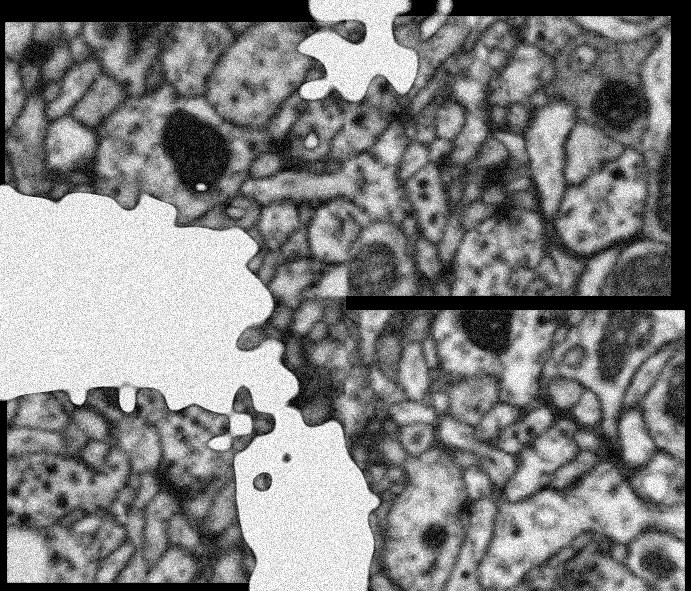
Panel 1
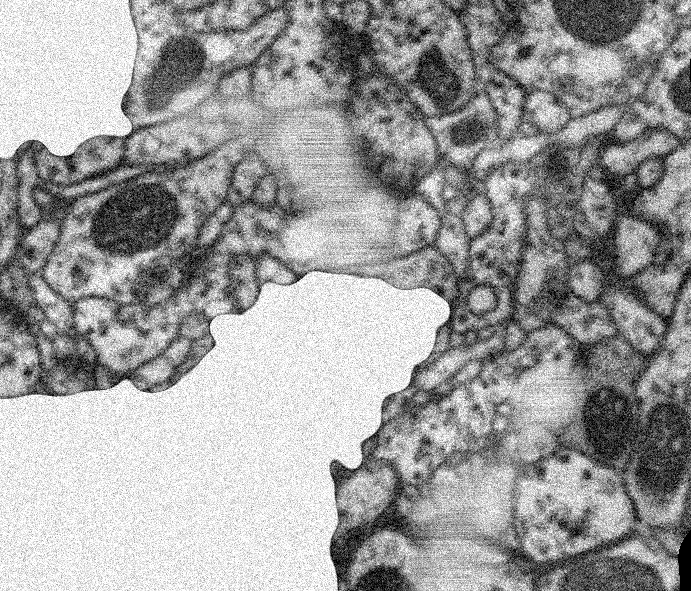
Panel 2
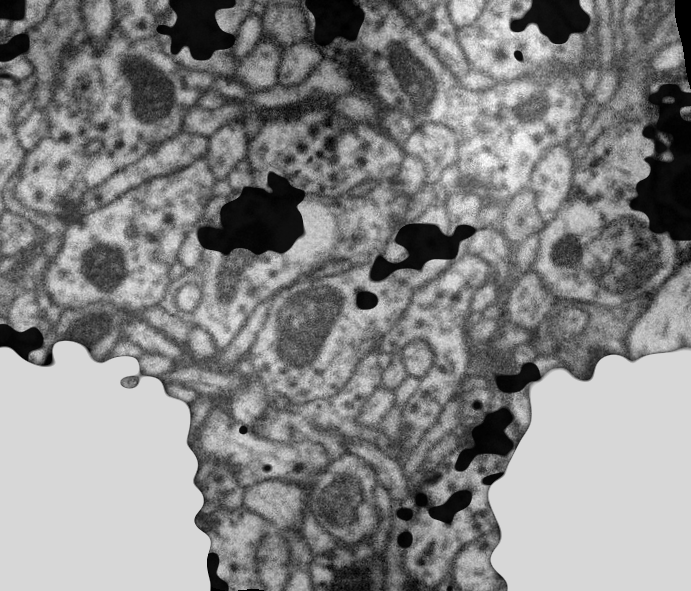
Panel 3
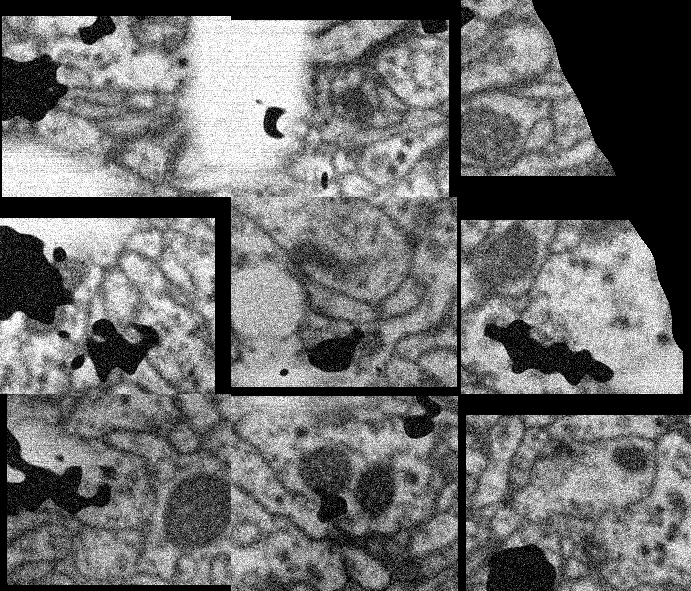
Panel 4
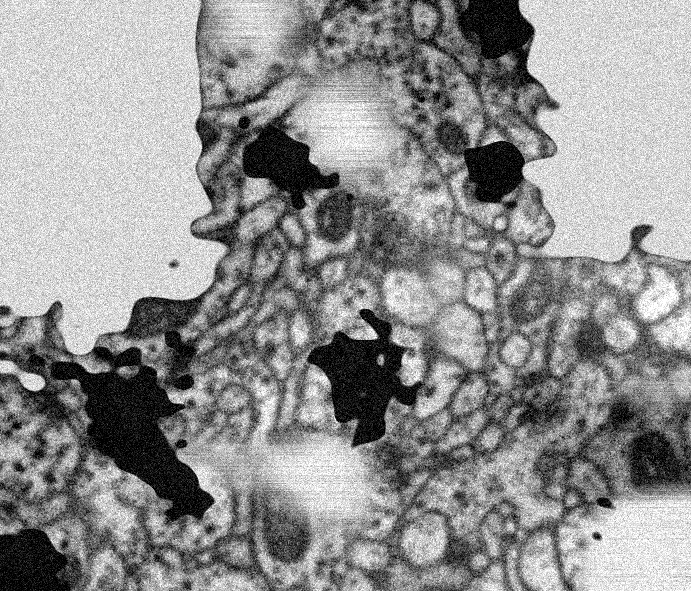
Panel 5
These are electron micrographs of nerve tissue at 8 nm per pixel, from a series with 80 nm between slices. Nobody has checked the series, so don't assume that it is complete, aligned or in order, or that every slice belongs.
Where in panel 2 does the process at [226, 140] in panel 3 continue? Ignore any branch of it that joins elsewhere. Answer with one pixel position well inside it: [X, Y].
[249, 172]

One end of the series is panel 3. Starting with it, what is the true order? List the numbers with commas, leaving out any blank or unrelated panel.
3, 1, 4, 2, 5

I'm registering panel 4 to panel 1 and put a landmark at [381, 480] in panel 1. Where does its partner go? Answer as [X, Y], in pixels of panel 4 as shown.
[565, 538]

